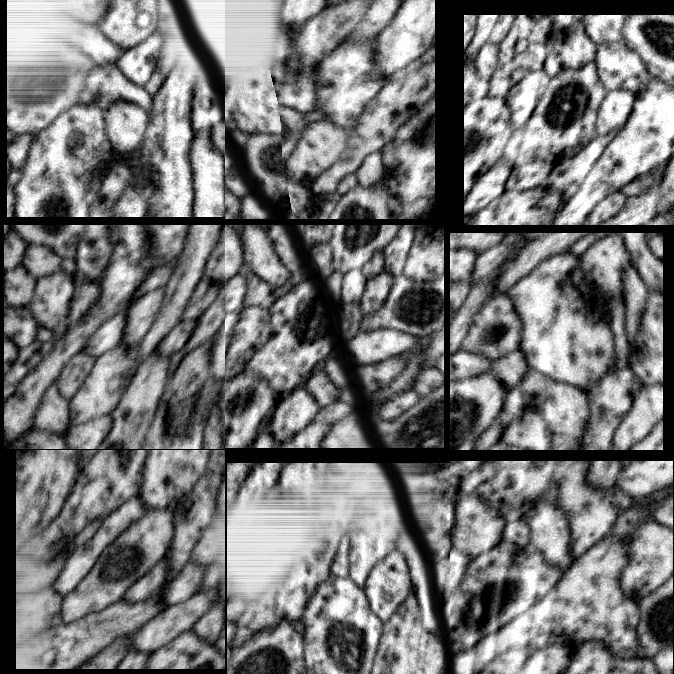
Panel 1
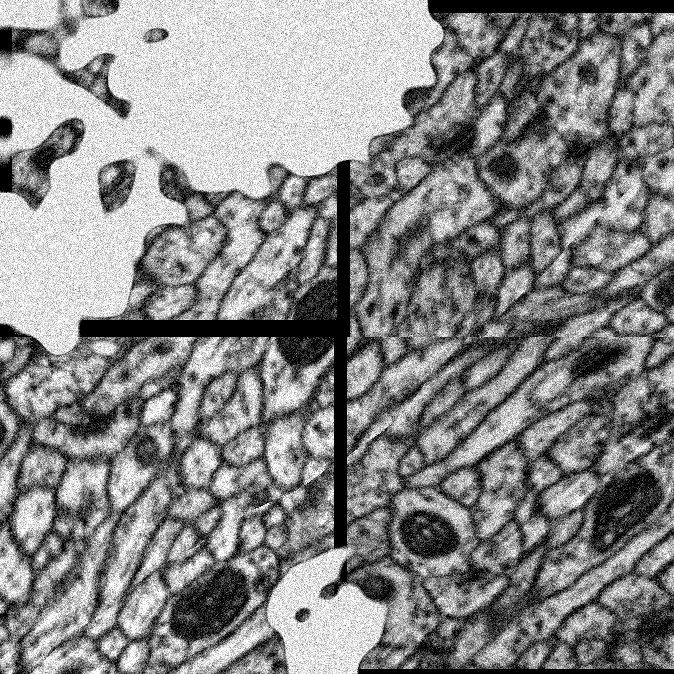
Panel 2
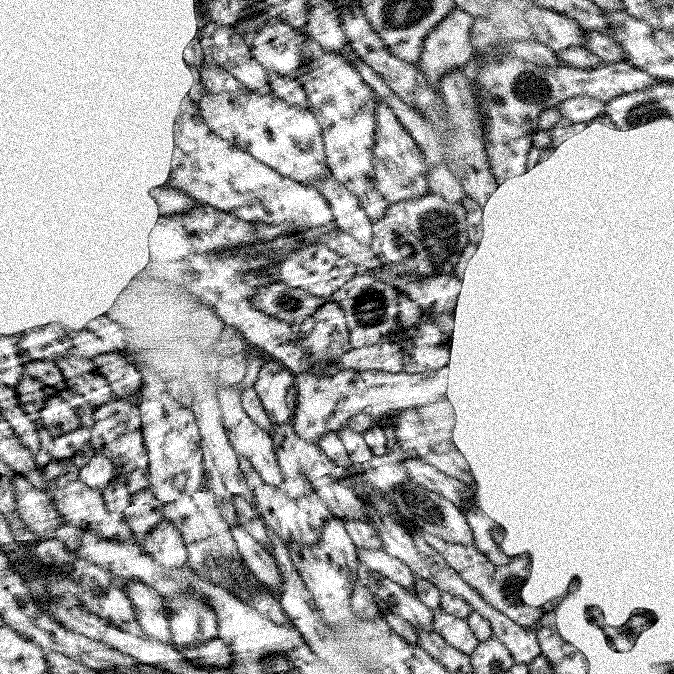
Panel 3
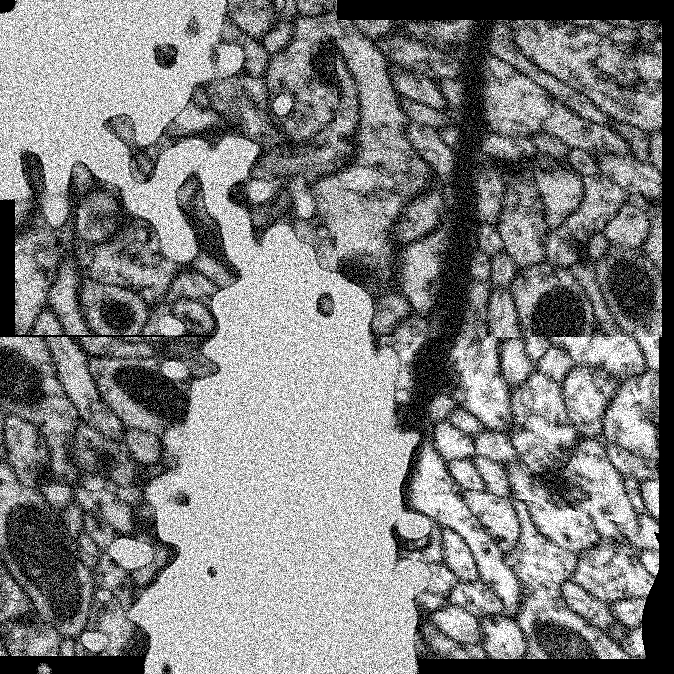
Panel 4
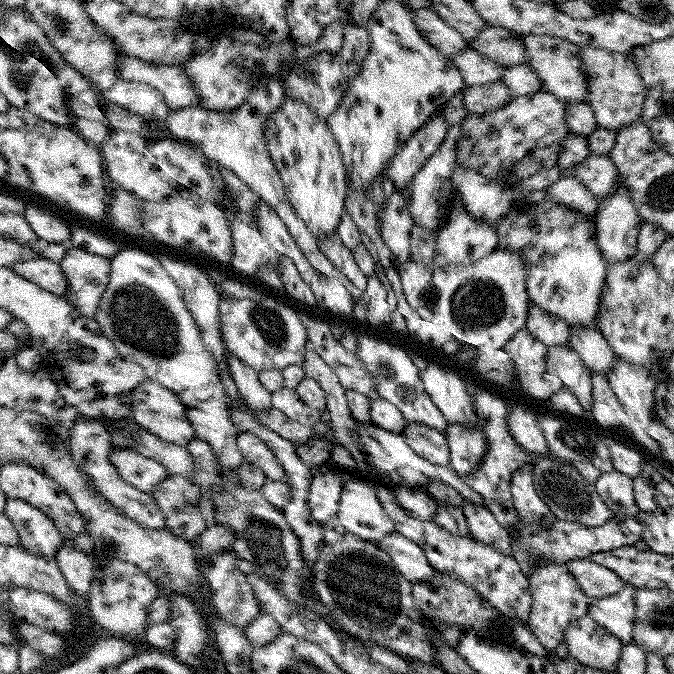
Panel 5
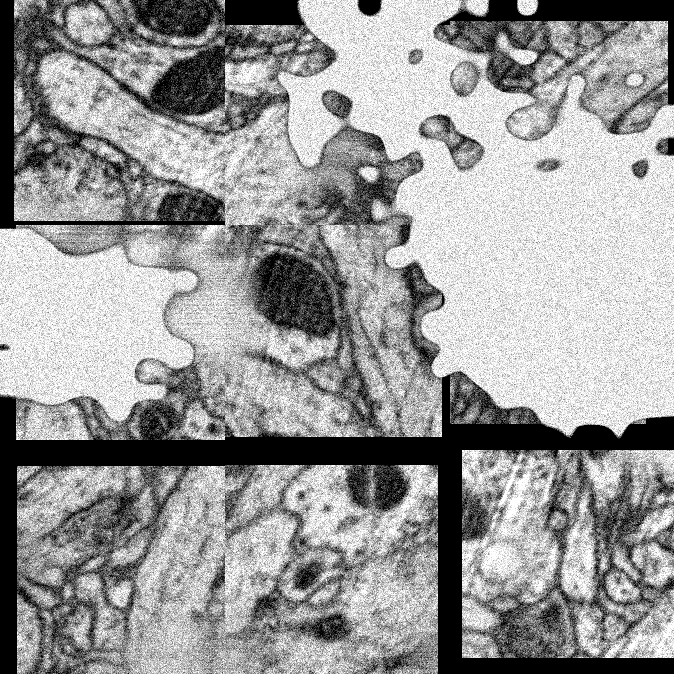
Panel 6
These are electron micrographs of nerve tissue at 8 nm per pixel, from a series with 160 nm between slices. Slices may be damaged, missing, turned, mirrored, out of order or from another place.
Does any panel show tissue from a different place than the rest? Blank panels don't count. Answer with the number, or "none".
6

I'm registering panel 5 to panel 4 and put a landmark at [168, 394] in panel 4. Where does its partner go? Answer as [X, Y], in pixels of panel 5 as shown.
[289, 329]

